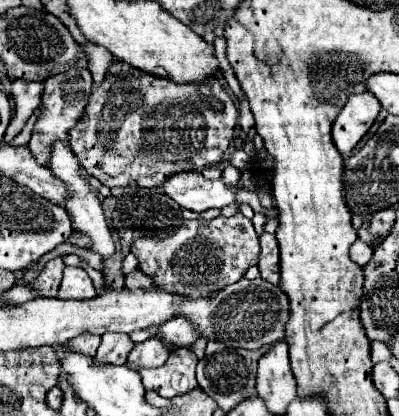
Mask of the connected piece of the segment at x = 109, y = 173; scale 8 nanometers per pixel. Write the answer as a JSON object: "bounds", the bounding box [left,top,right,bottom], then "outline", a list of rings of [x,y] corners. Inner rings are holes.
{"bounds":[68,60,238,188],"outline":[[[114,60],[106,78],[100,84],[94,82],[88,106],[68,140],[84,170],[104,186],[132,186],[136,182],[142,188],[156,188],[180,170],[216,166],[230,146],[238,116],[236,102],[216,76],[204,82],[176,84]]]}

